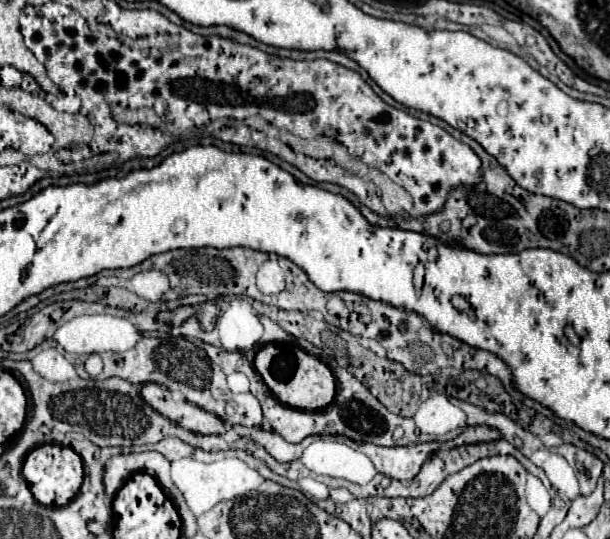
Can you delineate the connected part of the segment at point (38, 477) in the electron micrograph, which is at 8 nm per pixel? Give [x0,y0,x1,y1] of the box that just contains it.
[23,445,83,507]

